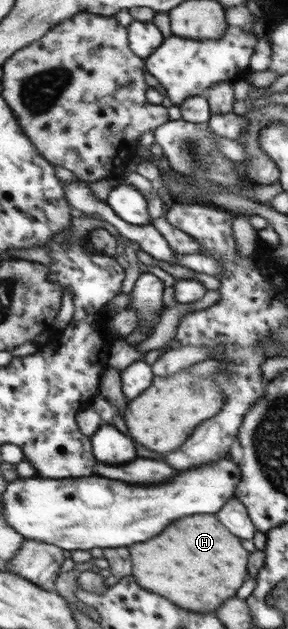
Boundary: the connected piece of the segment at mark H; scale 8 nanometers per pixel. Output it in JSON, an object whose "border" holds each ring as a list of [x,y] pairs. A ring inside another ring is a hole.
{"border":[[[215,515],[185,517],[183,521],[175,521],[175,525],[155,537],[155,541],[128,548],[133,559],[132,575],[139,577],[139,585],[163,597],[171,597],[171,601],[191,611],[215,611],[227,599],[235,597],[249,577],[249,551]]]}

